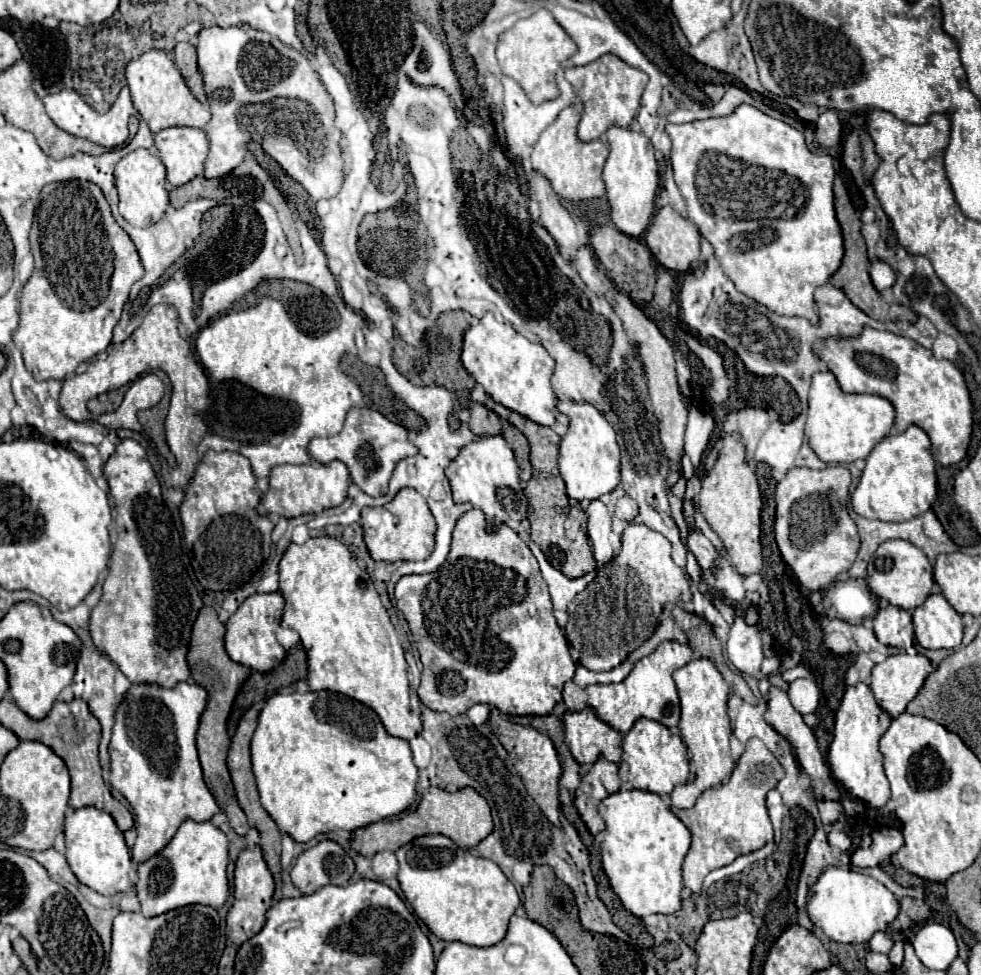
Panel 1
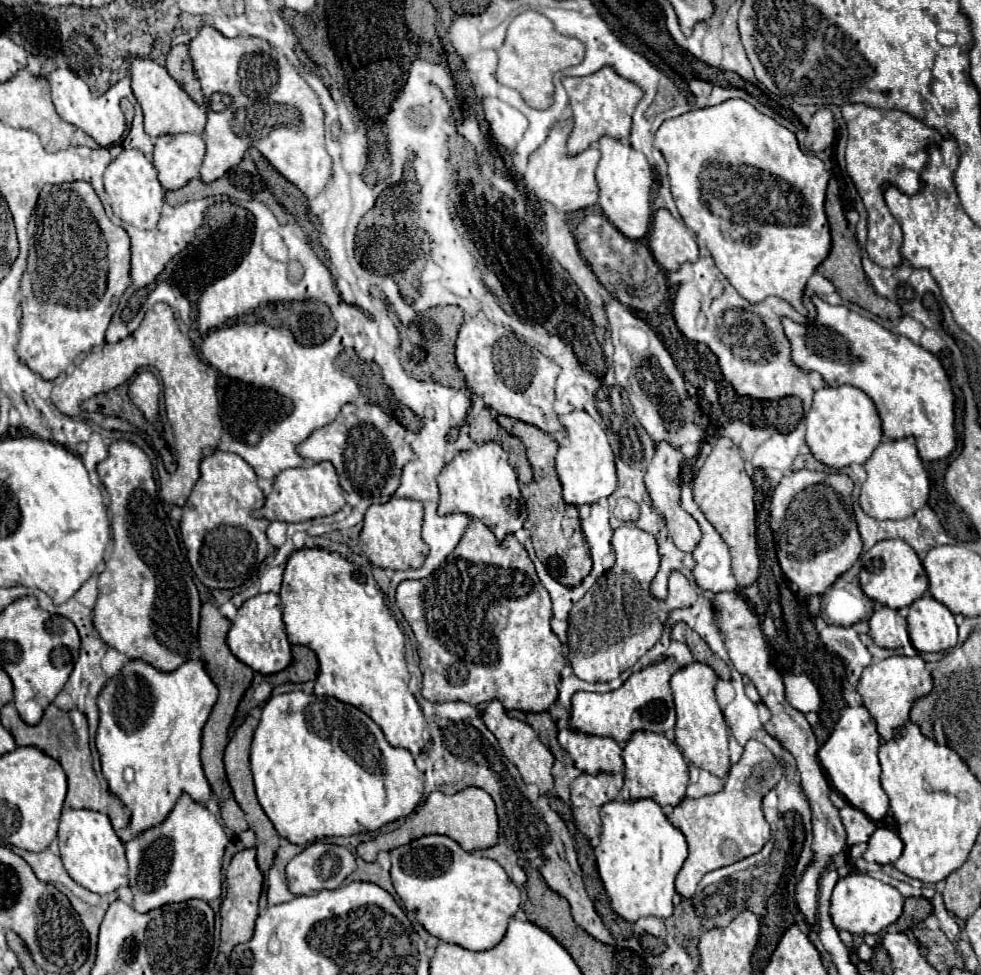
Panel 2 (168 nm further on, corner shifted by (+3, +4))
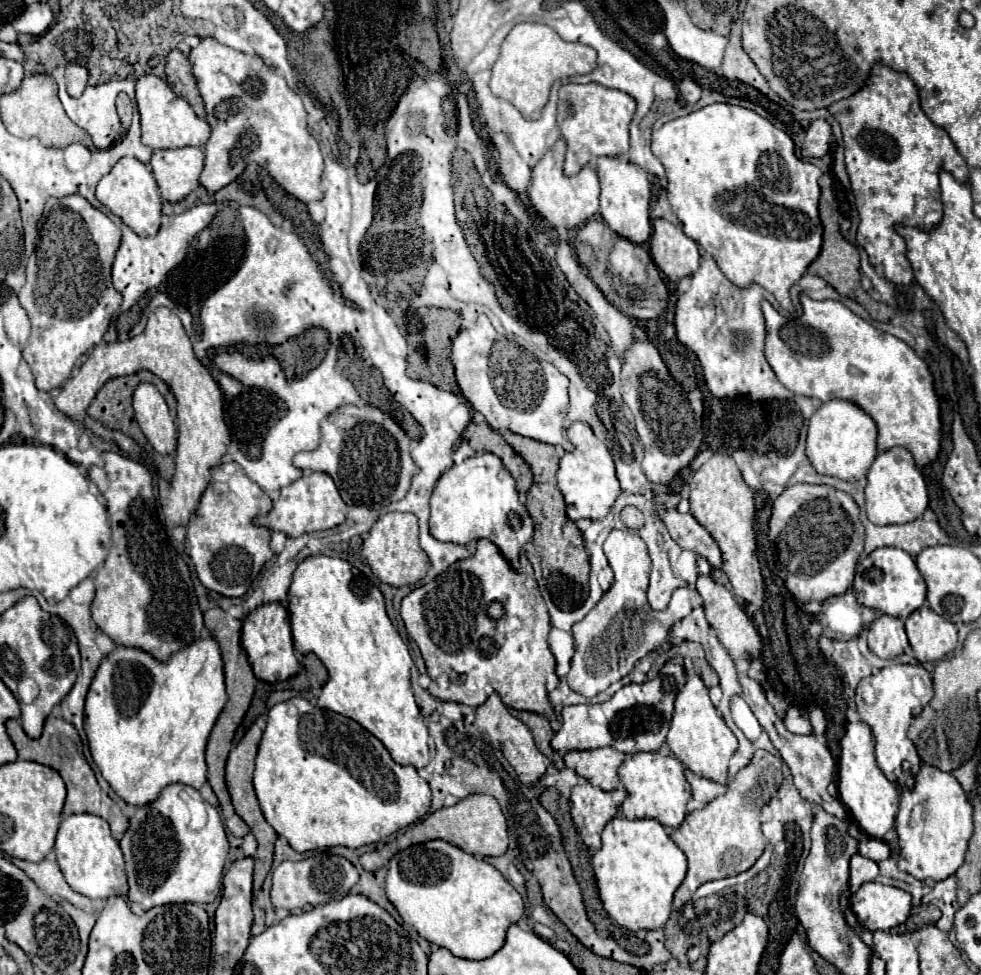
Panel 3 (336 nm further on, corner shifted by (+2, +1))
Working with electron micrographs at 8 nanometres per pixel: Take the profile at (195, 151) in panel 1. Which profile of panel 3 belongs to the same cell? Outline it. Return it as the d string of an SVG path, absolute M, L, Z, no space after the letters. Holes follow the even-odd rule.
M180 147L180 149L156 151L152 155L150 165L156 183L160 187L162 199L178 203L200 185L198 177L204 165L204 149Z

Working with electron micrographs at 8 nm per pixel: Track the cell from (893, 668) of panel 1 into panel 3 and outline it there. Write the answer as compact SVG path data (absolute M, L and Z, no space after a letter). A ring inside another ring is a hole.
M894 665L894 667L880 669L876 675L870 675L866 679L866 683L870 683L874 687L876 701L872 705L868 705L862 699L862 695L858 693L856 705L858 705L860 719L872 729L872 737L876 739L876 763L878 763L880 771L888 777L888 781L894 783L898 789L912 787L916 771L920 769L920 757L916 753L914 743L906 737L906 731L908 731L912 719L924 709L924 705L930 703L930 699L934 695L932 677L922 665ZM904 761L910 763L910 769L908 769L906 781L900 781L898 777L902 773Z

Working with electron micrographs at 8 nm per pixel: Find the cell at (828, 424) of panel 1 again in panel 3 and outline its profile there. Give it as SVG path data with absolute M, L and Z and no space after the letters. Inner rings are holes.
M832 399L812 415L808 423L806 455L820 475L832 475L842 481L858 481L866 477L876 457L876 423L860 407L850 401Z

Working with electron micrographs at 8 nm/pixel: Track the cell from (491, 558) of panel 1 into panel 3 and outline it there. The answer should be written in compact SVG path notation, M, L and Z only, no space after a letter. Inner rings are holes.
M480 539L474 557L470 557L470 559L466 559L466 561L454 563L454 565L448 567L444 573L440 573L432 583L422 585L422 587L414 589L410 595L406 595L404 601L402 601L400 615L402 615L402 619L404 619L404 625L406 625L408 635L416 641L416 645L420 647L420 653L422 653L422 657L424 657L424 661L426 661L428 675L430 675L430 679L432 679L432 683L430 683L430 687L428 687L430 695L434 695L434 697L440 699L440 701L456 701L456 703L464 703L464 705L470 705L470 707L478 707L478 705L482 705L482 703L492 695L492 691L496 691L496 693L500 693L502 701L504 701L508 707L512 707L512 709L522 709L522 711L534 711L534 713L544 715L548 721L554 721L556 715L554 715L554 709L552 709L552 705L550 705L548 693L558 687L560 679L558 679L558 675L556 675L556 661L554 661L554 655L552 655L552 651L548 649L550 615L548 615L546 605L544 605L544 601L542 601L542 595L540 595L540 591L538 591L538 583L536 583L536 579L534 579L534 569L532 569L532 565L528 563L526 555L522 555L520 563L522 563L522 567L520 567L520 573L518 573L518 571L502 557L502 553L498 551L498 547L496 547L494 543L490 543L490 541L486 541L486 539ZM492 601L504 603L504 609L506 609L504 617L498 619L498 621L494 621L494 619L490 619L490 617L486 615L486 607L488 607ZM442 675L446 675L448 681L438 681Z

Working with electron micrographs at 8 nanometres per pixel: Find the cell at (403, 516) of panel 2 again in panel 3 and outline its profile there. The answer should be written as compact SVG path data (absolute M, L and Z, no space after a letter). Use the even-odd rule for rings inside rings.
M386 513L382 515L362 545L362 557L368 561L372 573L392 587L414 585L428 573L428 555L418 545L418 519L412 513Z

